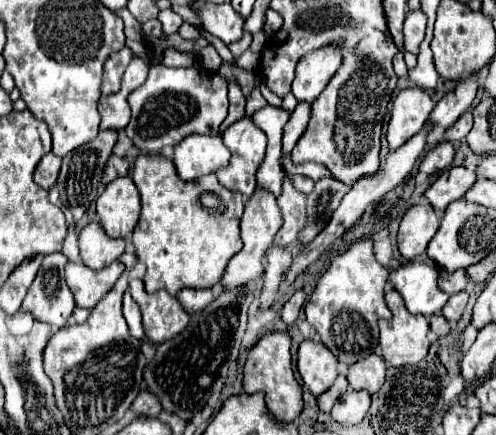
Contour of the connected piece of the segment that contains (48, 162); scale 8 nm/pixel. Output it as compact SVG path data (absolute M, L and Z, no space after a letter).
M48 153L36 167L34 171L34 181L36 185L48 189L50 185L56 183L56 177L60 173L60 157L54 157L52 153Z

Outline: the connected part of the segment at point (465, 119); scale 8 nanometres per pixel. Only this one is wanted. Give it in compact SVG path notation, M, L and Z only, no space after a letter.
M466 111L466 113L444 133L444 139L446 139L446 141L452 141L452 143L458 143L458 141L462 141L462 139L470 133L470 129L472 129L472 113Z

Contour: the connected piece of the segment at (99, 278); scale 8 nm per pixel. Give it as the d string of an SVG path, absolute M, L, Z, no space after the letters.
M114 261L110 267L94 271L84 263L66 263L66 283L74 295L76 307L92 309L124 273L124 263Z

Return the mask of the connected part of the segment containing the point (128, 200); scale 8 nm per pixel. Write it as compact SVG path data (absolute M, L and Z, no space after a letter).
M118 177L112 183L108 183L106 191L96 201L96 211L98 211L98 217L100 217L104 231L110 237L126 239L134 231L134 227L140 219L140 195L138 195L138 189L132 183L132 179L130 177Z

